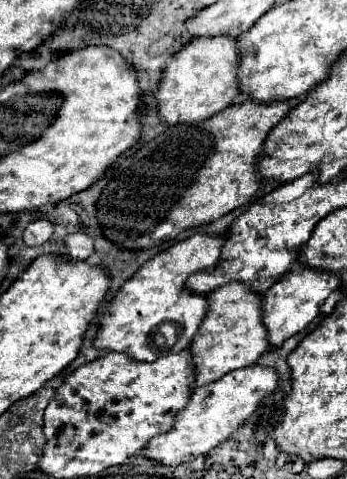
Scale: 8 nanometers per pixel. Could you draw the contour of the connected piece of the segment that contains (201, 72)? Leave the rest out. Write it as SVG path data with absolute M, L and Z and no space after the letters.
M197 37L183 45L183 49L175 55L175 59L165 67L163 79L159 83L159 115L165 123L199 123L215 113L221 113L233 99L241 93L239 79L239 49L237 37Z

